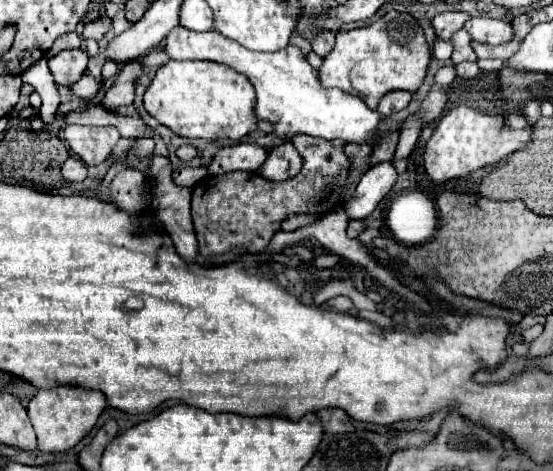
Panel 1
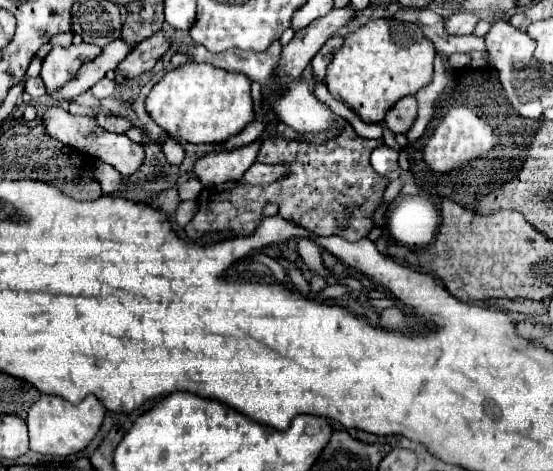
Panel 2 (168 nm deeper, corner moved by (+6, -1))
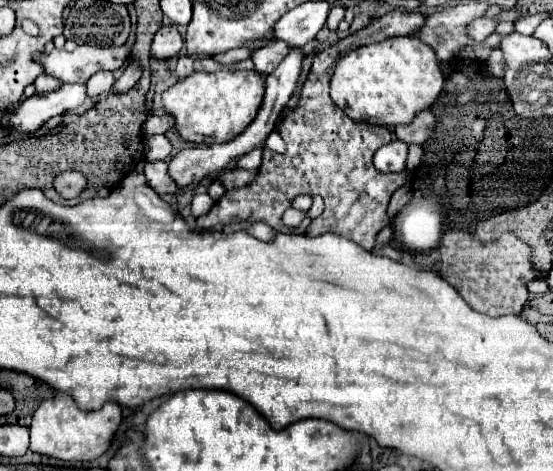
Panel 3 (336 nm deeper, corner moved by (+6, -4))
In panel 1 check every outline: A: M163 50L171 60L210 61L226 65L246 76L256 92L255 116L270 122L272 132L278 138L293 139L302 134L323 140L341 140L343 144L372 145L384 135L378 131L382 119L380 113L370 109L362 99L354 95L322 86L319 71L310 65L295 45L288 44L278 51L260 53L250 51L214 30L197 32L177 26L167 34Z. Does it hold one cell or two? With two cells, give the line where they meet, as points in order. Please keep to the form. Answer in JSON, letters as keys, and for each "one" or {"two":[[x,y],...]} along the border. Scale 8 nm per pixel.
{"A":"one"}

